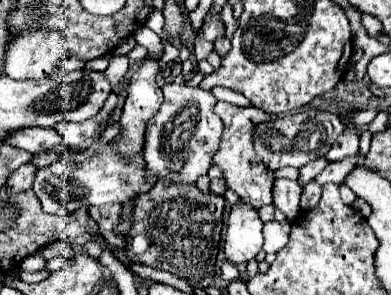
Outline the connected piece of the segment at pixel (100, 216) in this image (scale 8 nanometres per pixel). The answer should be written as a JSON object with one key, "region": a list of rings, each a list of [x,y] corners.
{"region":[[[110,203],[110,205],[102,205],[102,207],[88,207],[90,217],[98,223],[100,233],[104,235],[104,239],[110,243],[110,247],[124,247],[124,239],[118,237],[114,233],[114,227],[120,221],[120,203]]]}

